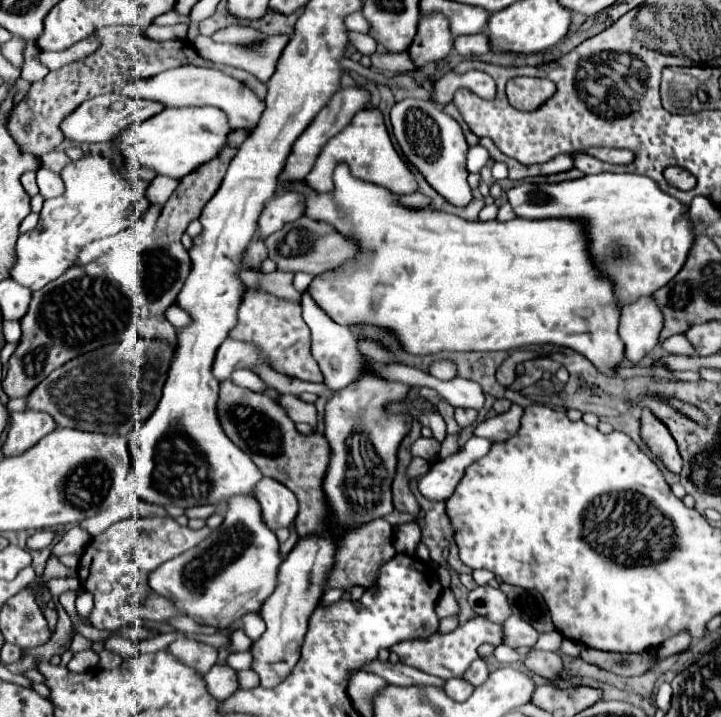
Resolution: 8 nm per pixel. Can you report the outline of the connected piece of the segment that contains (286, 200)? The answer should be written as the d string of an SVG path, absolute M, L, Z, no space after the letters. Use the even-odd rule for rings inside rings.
M285 192L281 196L273 196L259 218L259 234L263 238L271 236L275 230L283 228L285 224L299 220L305 216L305 196L299 192Z

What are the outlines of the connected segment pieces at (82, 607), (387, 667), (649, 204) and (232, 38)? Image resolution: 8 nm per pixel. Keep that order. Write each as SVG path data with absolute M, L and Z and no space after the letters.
M81 588L79 596L77 596L77 612L87 618L89 612L93 610L93 596L89 592L85 592L85 588Z
M379 658L373 660L371 664L365 664L363 668L359 668L363 672L371 672L381 676L385 682L395 684L395 686L415 686L415 684L423 684L423 686L443 686L443 680L431 674L425 674L417 668L411 668L407 664L391 664L391 662L381 662Z
M595 174L559 184L519 184L507 192L507 200L521 218L587 220L591 258L615 282L621 306L663 288L683 268L695 242L689 208L639 174Z
M237 24L223 28L211 36L215 42L233 42L233 44L257 44L263 40L263 36L253 30L249 24Z

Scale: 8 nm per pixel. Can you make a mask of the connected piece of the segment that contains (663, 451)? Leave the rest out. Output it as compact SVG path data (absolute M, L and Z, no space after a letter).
M643 410L641 414L641 438L669 472L681 472L681 456L677 452L675 440L671 438L669 430L655 416L651 416L649 410Z

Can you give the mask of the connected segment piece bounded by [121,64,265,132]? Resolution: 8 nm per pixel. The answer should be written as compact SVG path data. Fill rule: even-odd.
M179 66L167 72L161 72L153 78L147 80L137 80L127 84L121 94L131 96L131 98L145 98L145 100L157 100L161 104L167 104L167 108L181 108L181 106L215 106L219 110L223 110L231 122L233 128L241 128L251 132L263 110L265 110L265 102L253 94L251 88L247 88L247 84L223 74L217 68L201 68L201 66Z

